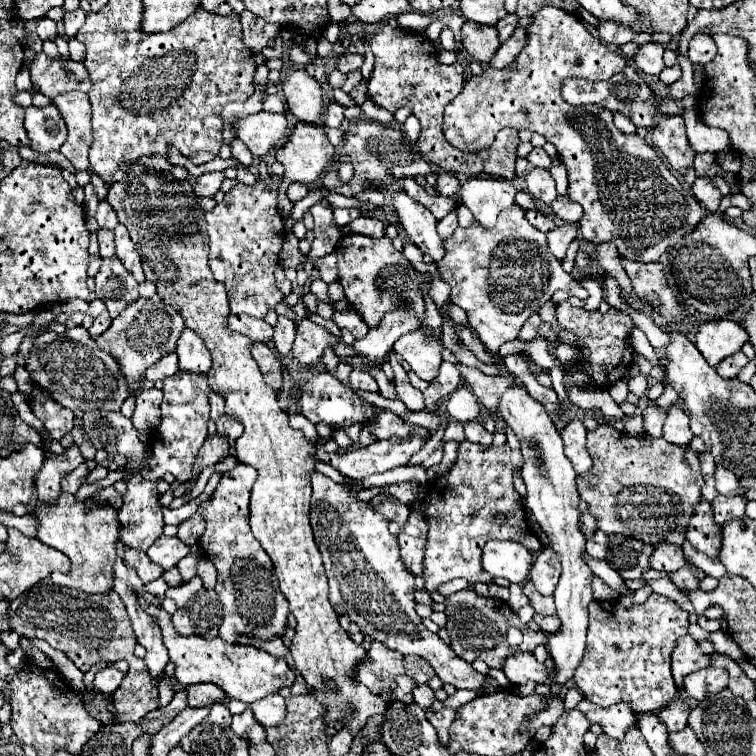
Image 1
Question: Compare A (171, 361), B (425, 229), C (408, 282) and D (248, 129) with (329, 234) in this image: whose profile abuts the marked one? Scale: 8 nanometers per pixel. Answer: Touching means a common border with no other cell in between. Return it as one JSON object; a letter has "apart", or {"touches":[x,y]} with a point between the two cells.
{"A":"apart","B":"apart","C":{"touches":[338,243]},"D":"apart"}

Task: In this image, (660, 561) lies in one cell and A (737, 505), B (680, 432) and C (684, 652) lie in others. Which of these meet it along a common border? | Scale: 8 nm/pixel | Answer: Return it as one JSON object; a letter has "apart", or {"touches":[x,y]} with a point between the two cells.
{"A":"apart","B":"apart","C":"apart"}

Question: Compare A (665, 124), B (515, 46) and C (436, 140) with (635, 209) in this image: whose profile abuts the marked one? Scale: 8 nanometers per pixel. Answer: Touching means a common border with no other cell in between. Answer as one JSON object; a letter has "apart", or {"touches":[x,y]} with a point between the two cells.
{"A":{"touches":[652,144]},"B":{"touches":[517,54]},"C":{"touches":[453,145]}}

